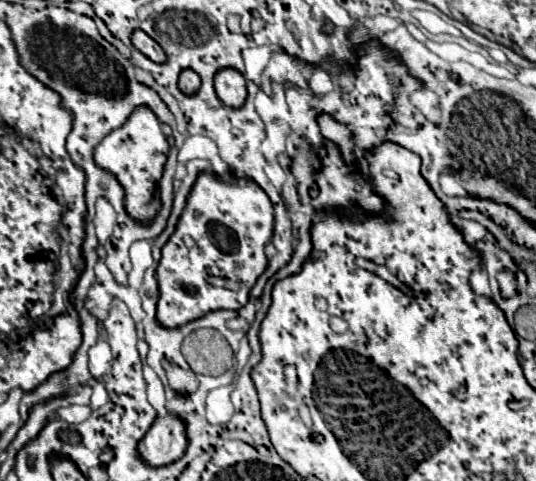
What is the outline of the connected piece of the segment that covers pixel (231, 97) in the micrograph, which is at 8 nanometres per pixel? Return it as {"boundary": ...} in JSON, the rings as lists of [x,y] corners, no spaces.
{"boundary":[[[232,68],[218,72],[218,76],[214,76],[214,86],[220,102],[230,108],[240,108],[248,96],[244,76],[240,72],[234,72]]]}

